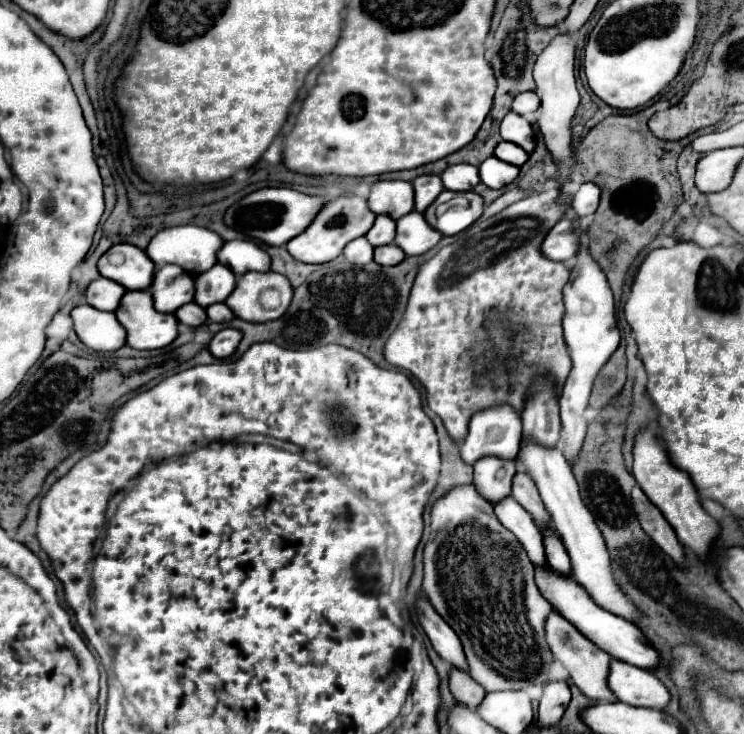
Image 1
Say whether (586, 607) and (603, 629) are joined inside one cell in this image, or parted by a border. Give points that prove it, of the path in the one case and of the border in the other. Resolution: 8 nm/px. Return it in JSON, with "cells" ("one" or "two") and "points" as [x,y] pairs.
{"cells":"one","points":[[590,619]]}

